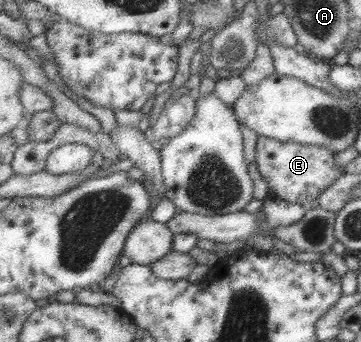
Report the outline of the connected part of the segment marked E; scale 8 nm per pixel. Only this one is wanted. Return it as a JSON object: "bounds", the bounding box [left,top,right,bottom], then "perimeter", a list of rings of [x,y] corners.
{"bounds":[254,136,344,207],"perimeter":[[[257,136],[254,160],[267,189],[271,189],[272,194],[267,192],[268,197],[277,197],[287,203],[307,207],[344,172],[344,167],[336,164],[335,154],[332,149],[323,146]]]}

